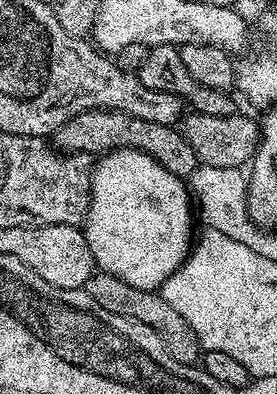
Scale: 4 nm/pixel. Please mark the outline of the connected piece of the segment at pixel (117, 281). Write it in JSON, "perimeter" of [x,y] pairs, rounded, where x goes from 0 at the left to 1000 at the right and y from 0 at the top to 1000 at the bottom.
{"perimeter":[[[354,685],[318,706],[307,736],[321,756],[336,756],[350,777],[365,777],[365,787],[394,787],[552,835],[581,868],[596,868],[596,888],[610,888],[610,898],[639,909],[639,919],[704,924],[722,911],[718,860],[711,848],[697,848],[697,827],[682,827],[682,817],[668,817],[668,807],[653,807],[653,797],[639,797],[639,787],[625,787],[625,777],[610,777],[610,766],[596,766],[596,756],[570,739],[495,736],[495,726],[466,726],[466,716],[437,716],[437,706]]]}

